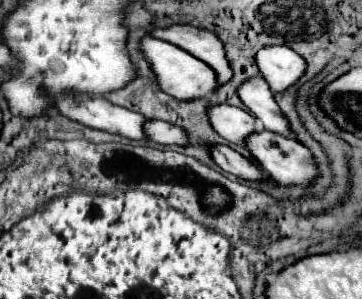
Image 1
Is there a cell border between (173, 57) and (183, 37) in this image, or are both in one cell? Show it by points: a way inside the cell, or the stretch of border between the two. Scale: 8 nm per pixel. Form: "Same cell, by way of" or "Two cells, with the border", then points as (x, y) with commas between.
Two cells, with the border (153, 37), (162, 39), (162, 41), (169, 41), (176, 45), (176, 47), (190, 53), (196, 59), (203, 61)

